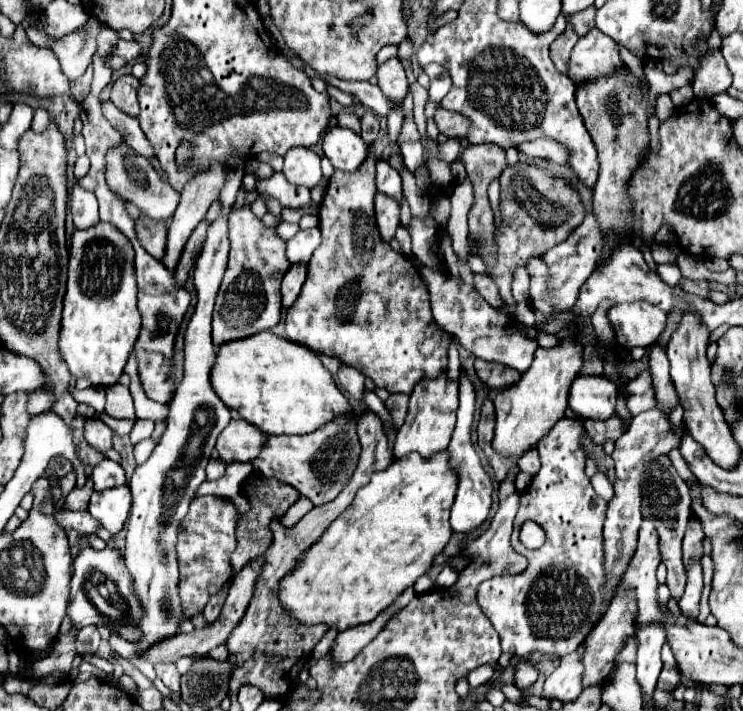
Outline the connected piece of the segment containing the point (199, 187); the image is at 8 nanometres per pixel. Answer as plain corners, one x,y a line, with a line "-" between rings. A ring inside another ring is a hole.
216,162
216,164
210,164
210,168
208,168
208,170
204,170
204,172
196,174
196,176
194,176
194,178
192,178
186,186
184,186
182,196
180,196
180,204
178,204
178,208
176,208
174,216
172,216
172,222
170,222
170,230
168,230
168,244
166,244
166,256
164,256
164,260
162,260
162,264
168,268
168,272
172,272
172,268
176,268
176,262
178,262
178,258
180,258
182,250
184,250
186,240
188,240
188,238
190,238
190,234
194,232
196,224
200,224
200,222
202,222
202,218
206,216
206,212
208,212
210,204
218,198
218,194
220,194
220,188
222,188
224,180
226,180
224,164

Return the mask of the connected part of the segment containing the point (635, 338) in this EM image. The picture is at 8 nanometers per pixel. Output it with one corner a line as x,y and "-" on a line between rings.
648,302
616,304
610,310
610,322
616,330
618,344
624,348
648,348
658,342
666,328
666,314

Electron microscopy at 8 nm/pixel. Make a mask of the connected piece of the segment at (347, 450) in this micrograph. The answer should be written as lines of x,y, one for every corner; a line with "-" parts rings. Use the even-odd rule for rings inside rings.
342,416
312,434
304,436
270,436
260,456
252,462
254,470
266,478
276,478
294,486
314,506
332,502
348,478
354,474
360,456
360,442
356,434
356,420

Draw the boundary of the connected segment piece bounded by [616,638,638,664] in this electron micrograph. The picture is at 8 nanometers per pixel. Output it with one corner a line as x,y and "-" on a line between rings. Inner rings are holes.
636,638
630,640
630,642
622,648
622,652
620,652
616,664
622,664
622,662
634,662
634,660
636,660
636,646
638,646
638,644
636,644

